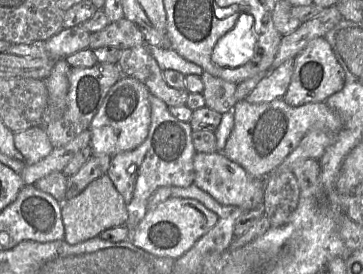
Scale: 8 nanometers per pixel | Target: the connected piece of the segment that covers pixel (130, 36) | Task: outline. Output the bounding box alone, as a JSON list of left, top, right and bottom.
[88,18,145,50]

